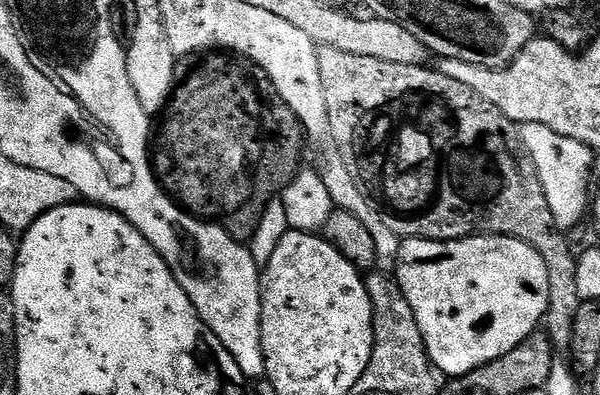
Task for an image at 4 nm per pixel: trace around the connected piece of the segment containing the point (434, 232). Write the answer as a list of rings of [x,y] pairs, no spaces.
[[[318,48],[320,62],[320,86],[324,86],[324,102],[328,106],[329,139],[334,139],[337,155],[341,156],[348,174],[360,186],[364,198],[376,214],[380,214],[384,226],[403,238],[417,238],[420,240],[462,240],[465,236],[475,234],[489,234],[491,236],[511,236],[517,240],[528,242],[528,246],[541,254],[544,266],[548,266],[548,310],[544,321],[544,331],[554,344],[554,351],[558,354],[569,353],[572,346],[572,329],[576,326],[576,310],[580,310],[583,300],[576,290],[576,262],[575,249],[570,249],[566,241],[567,233],[556,226],[556,218],[552,218],[552,210],[548,210],[548,198],[544,194],[544,186],[540,186],[540,178],[536,174],[536,166],[532,158],[522,146],[519,125],[508,117],[492,102],[480,98],[476,90],[464,86],[464,82],[456,82],[456,78],[448,78],[448,74],[439,72],[434,66],[400,66],[400,62],[383,62],[381,58],[364,58],[361,54],[347,54],[345,50],[335,48]]]

